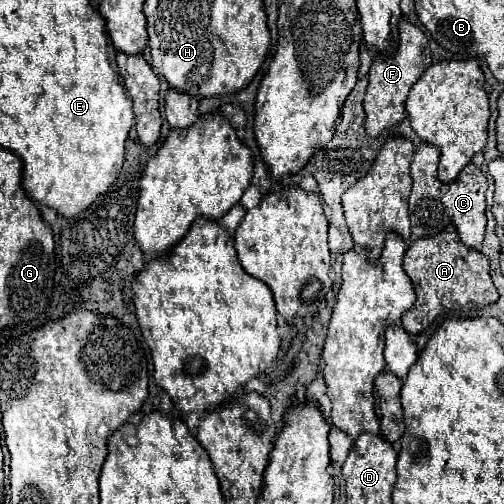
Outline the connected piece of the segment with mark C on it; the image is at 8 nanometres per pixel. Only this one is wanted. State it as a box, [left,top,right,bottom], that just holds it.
[409,144,487,248]

